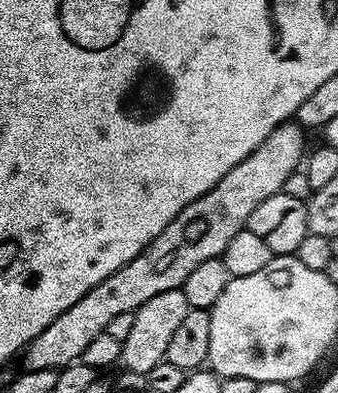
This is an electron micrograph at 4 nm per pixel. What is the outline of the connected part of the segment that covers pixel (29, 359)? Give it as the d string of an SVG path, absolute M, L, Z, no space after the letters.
M291 119L276 127L276 131L272 131L272 135L268 135L268 139L264 139L264 143L260 143L248 159L240 159L240 163L236 163L236 167L232 167L232 171L228 171L216 187L180 210L176 219L172 219L172 223L168 223L168 227L164 227L164 231L148 242L127 265L108 275L108 279L96 283L92 291L72 303L68 311L52 319L40 335L33 337L24 350L25 368L32 371L60 370L82 360L88 343L92 343L96 335L105 333L108 323L112 323L116 315L133 313L163 291L181 289L184 279L188 279L199 263L221 257L228 243L232 243L238 232L246 228L248 215L252 215L264 199L282 192L288 175L299 172L308 153L306 137L307 130L297 120Z

